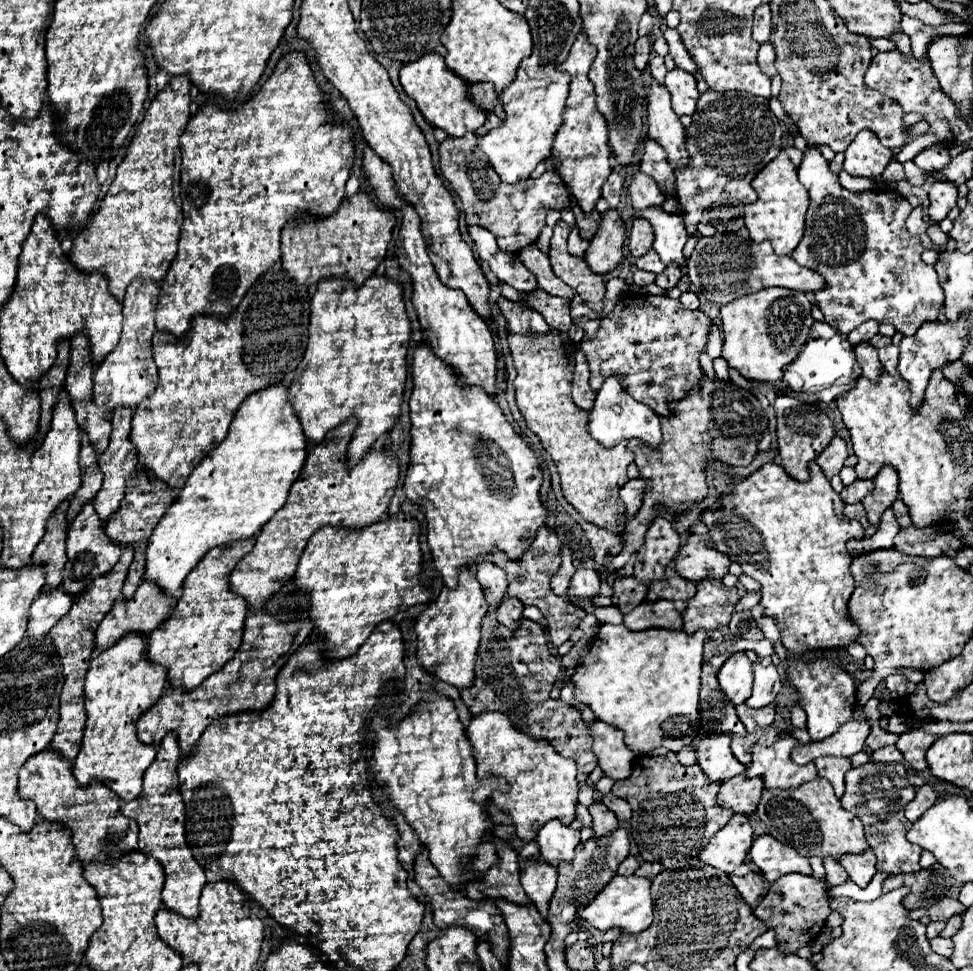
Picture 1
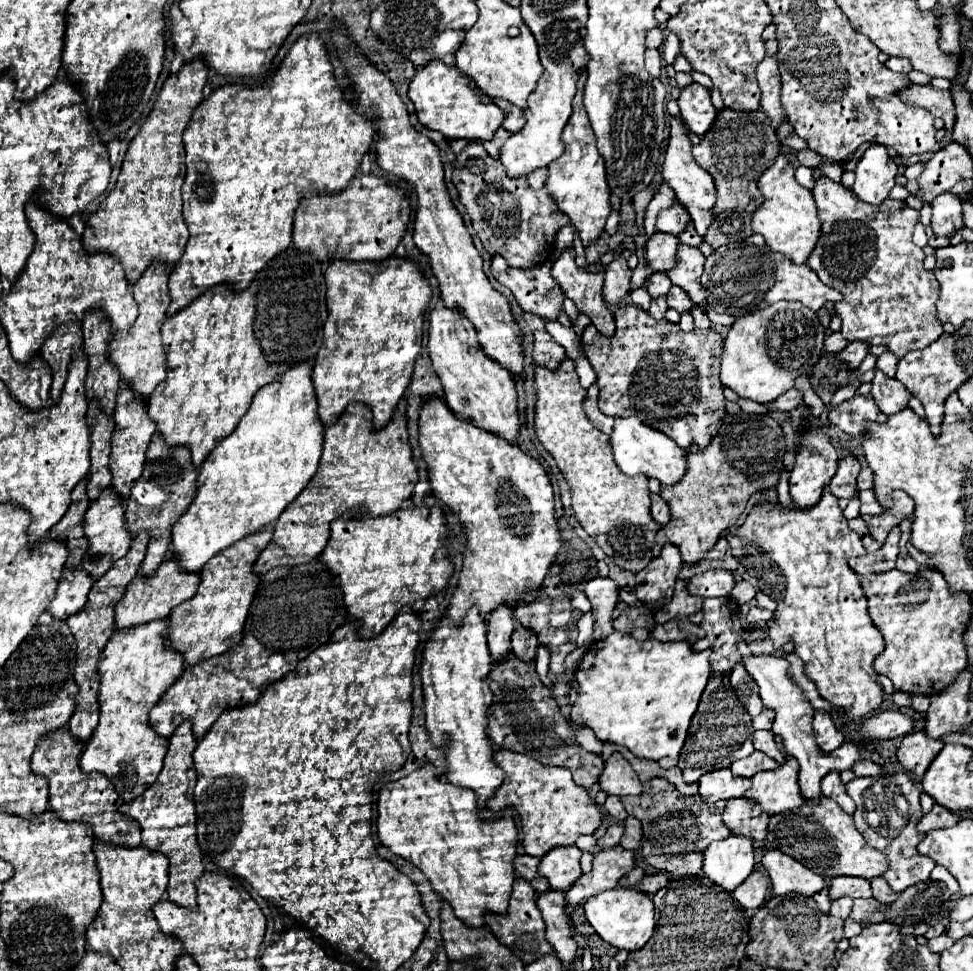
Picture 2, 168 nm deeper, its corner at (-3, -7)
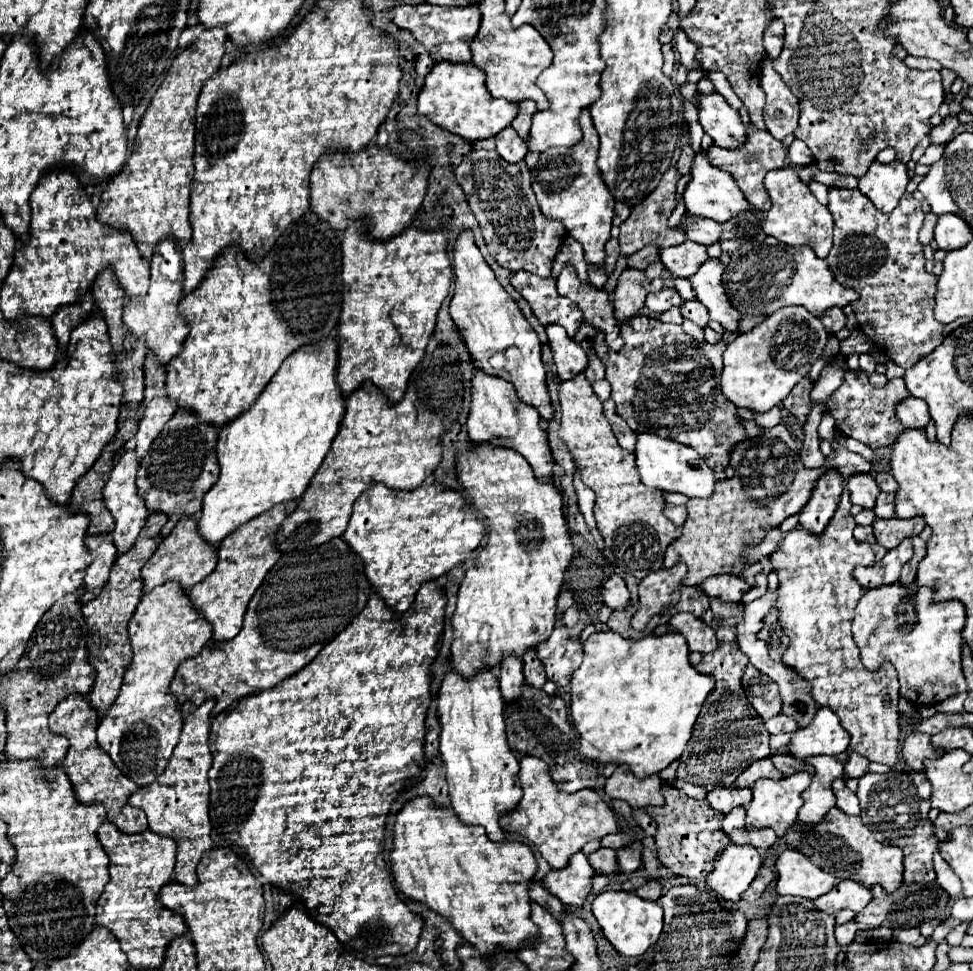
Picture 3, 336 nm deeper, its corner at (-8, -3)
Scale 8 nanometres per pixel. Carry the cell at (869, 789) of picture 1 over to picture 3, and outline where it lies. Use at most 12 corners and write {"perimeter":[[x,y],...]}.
{"perimeter":[[865,773],[861,821],[905,853],[903,883],[933,881],[923,773]]}

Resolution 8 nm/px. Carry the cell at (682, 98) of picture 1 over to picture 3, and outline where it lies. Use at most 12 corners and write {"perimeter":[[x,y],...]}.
{"perimeter":[[719,93],[699,95],[699,123],[719,147],[739,147],[745,125]]}

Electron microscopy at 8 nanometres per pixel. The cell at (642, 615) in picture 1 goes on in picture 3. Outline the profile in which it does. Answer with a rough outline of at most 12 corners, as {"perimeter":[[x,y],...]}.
{"perimeter":[[675,613],[669,625],[683,633],[691,651],[717,647],[713,627],[691,613]]}

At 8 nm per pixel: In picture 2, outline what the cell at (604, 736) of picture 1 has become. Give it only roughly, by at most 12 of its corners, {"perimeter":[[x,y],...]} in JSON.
{"perimeter":[[614,753],[598,779],[606,795],[640,795],[630,763]]}

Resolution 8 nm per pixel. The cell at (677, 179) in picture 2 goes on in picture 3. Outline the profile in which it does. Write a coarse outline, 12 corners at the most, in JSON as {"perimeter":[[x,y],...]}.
{"perimeter":[[697,151],[687,213],[725,223],[749,203],[729,173]]}

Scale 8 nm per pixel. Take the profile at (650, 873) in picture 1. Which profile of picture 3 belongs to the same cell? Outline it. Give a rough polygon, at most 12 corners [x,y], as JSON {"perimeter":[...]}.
{"perimeter":[[649,879],[637,889],[639,897],[655,901],[663,893],[661,879]]}

